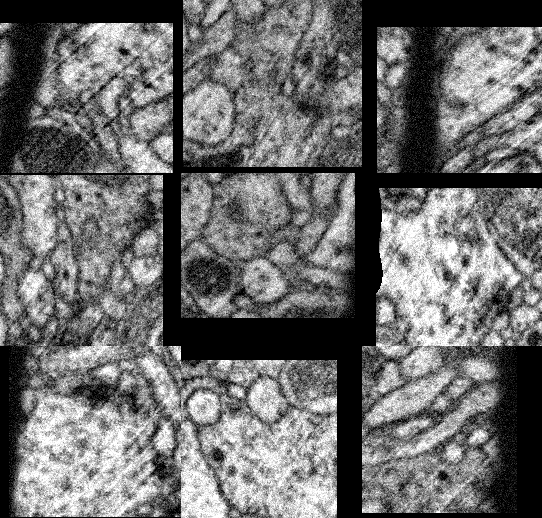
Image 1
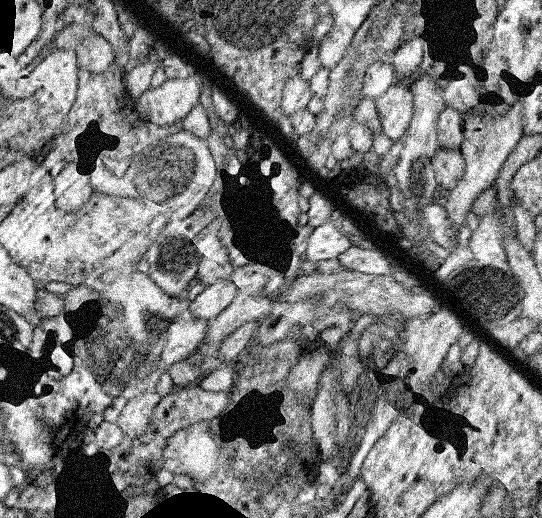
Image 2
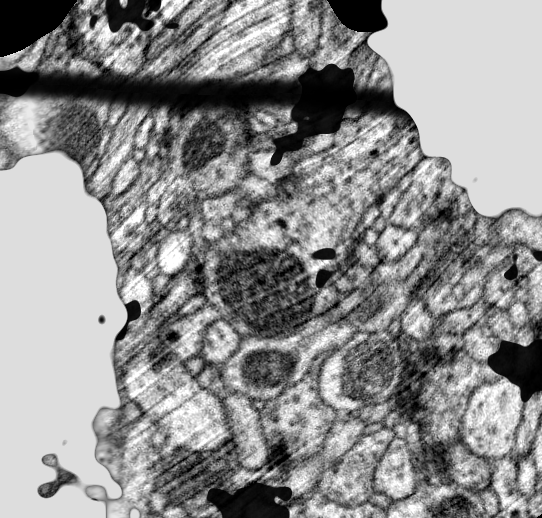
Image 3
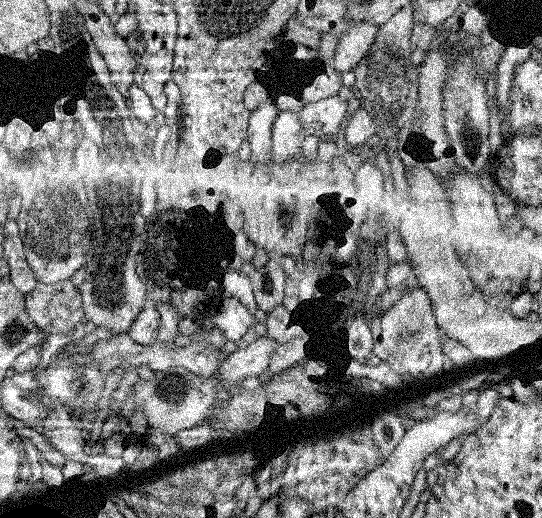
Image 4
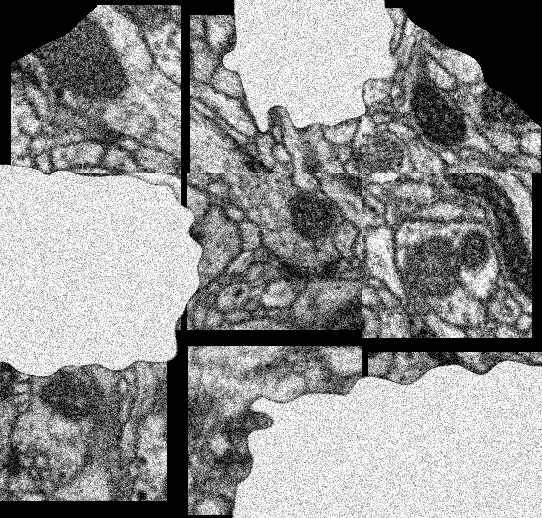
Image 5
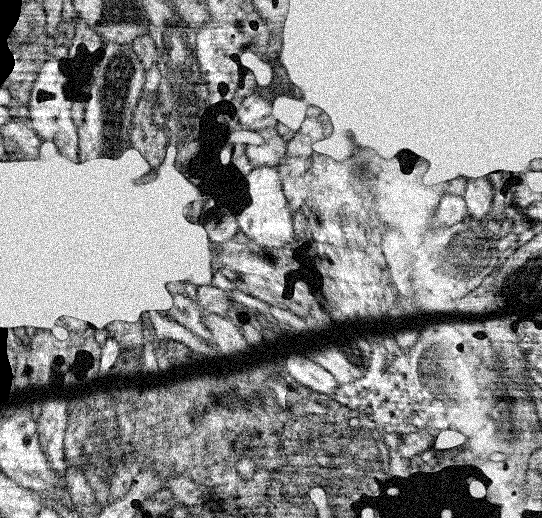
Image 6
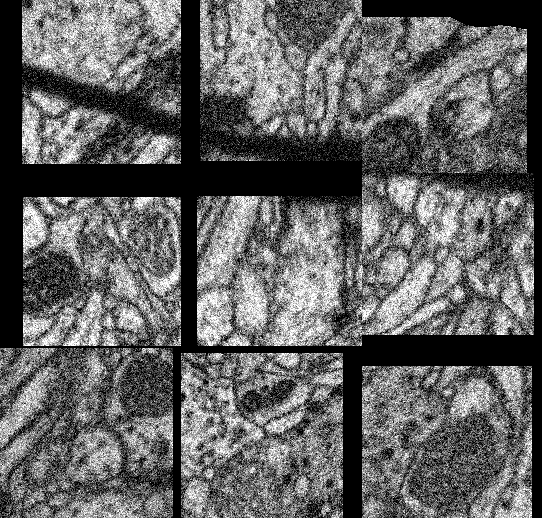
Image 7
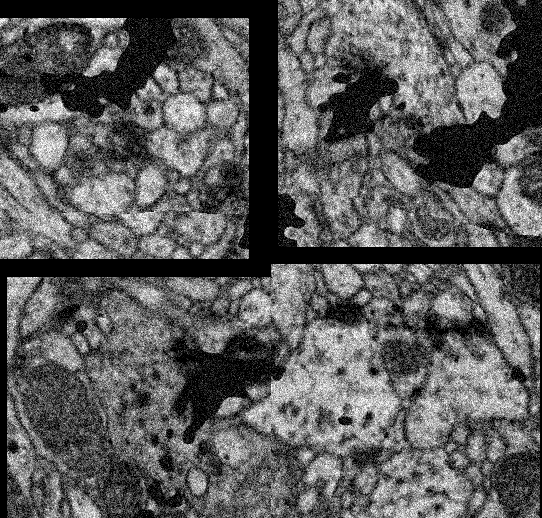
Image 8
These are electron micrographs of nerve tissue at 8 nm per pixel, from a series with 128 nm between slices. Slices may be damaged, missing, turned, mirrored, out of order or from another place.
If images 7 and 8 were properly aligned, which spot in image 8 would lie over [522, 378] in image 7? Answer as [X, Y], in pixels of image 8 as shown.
[17, 317]

